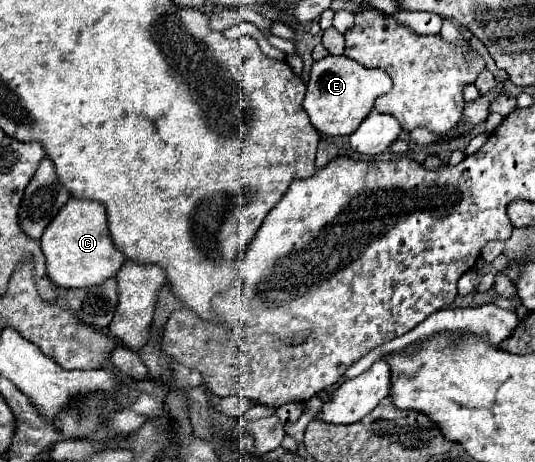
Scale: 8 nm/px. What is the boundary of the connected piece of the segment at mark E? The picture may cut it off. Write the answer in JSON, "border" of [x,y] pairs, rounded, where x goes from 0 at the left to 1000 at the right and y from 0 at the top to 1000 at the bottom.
{"border":[[[611,119],[600,132],[589,132],[581,145],[574,201],[566,236],[578,245],[581,271],[604,292],[656,292],[686,245],[697,236],[697,223],[708,206],[731,193],[731,167],[712,149],[690,149],[645,119]]]}

